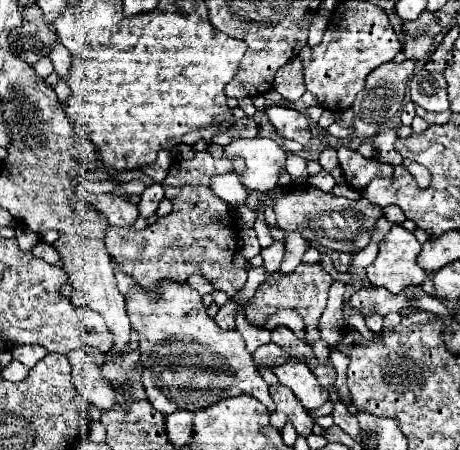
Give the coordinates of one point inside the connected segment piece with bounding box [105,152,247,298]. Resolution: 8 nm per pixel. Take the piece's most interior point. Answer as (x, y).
(198, 234)

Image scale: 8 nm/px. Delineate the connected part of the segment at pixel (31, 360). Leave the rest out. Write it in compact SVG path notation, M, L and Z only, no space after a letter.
M19 346L19 348L13 348L11 354L13 354L15 360L25 364L27 368L33 368L39 360L45 358L47 350L43 346Z

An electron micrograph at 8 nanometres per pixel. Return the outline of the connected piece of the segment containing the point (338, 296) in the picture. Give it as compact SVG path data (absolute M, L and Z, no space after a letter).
M333 282L331 290L329 290L329 302L327 308L323 310L319 322L317 322L317 330L321 334L321 340L327 342L333 350L339 342L339 338L343 336L343 328L347 326L343 316L341 316L341 304L343 304L343 296L345 296L345 282Z

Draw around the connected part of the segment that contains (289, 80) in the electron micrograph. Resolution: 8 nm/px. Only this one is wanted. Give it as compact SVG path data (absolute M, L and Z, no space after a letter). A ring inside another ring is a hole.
M299 58L289 60L283 68L277 70L273 88L287 100L287 102L297 102L307 90L303 82L303 62Z

